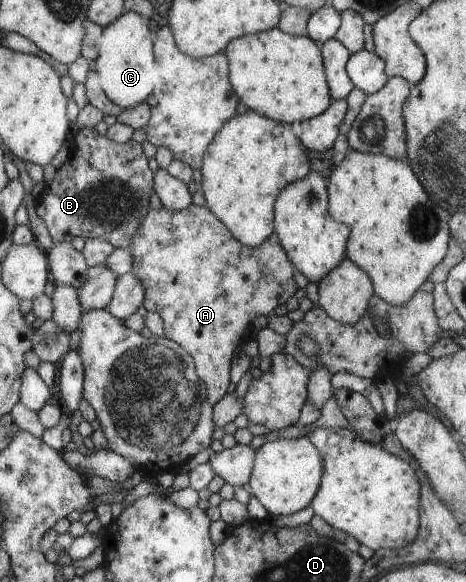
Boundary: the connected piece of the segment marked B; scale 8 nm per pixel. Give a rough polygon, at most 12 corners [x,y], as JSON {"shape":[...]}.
{"shape":[[78,129],[35,204],[54,242],[126,250],[154,175],[140,144]]}

